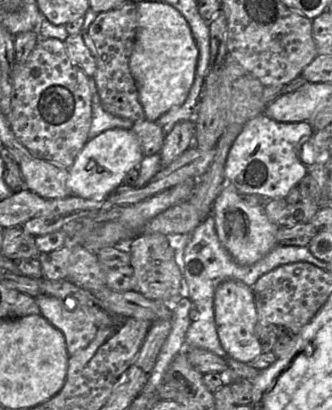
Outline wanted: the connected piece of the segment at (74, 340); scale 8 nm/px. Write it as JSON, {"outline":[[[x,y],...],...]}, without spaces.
{"outline":[[[40,294],[35,297],[41,314],[64,335],[68,355],[74,355],[89,345],[98,327],[80,308],[68,310],[56,297]]]}

